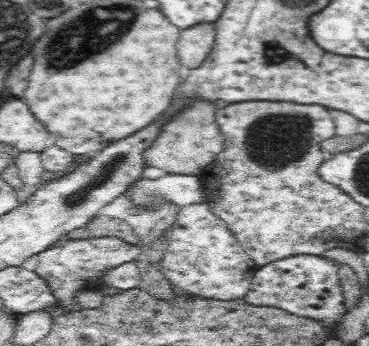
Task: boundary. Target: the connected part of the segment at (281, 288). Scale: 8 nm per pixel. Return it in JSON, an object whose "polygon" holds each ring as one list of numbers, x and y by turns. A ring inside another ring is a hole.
{"polygon":[[298,253,259,267,252,275,245,296,254,305,273,306,293,315,322,319,331,325,332,321,340,321,344,316,337,270,337,263,321,254]]}

